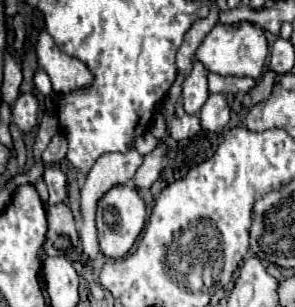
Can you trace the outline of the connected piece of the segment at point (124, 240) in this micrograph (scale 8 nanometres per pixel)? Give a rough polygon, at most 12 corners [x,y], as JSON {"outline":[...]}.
{"outline":[[112,187],[98,201],[102,253],[126,255],[146,221],[138,189]]}

